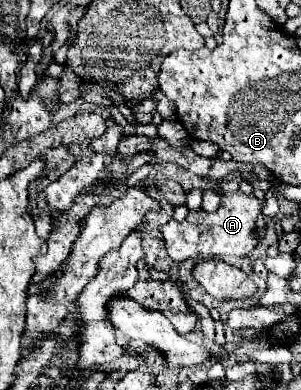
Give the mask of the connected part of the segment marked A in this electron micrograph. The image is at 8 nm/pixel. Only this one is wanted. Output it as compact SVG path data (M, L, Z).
M237 191L237 193L223 193L221 207L215 213L205 213L197 209L197 211L191 211L187 219L181 223L171 219L167 225L161 227L167 257L175 263L183 263L185 259L191 259L191 257L211 259L211 257L227 257L227 255L235 255L235 257L249 255L257 245L253 231L255 231L255 221L257 221L257 215L261 213L261 207L263 207L261 199Z

